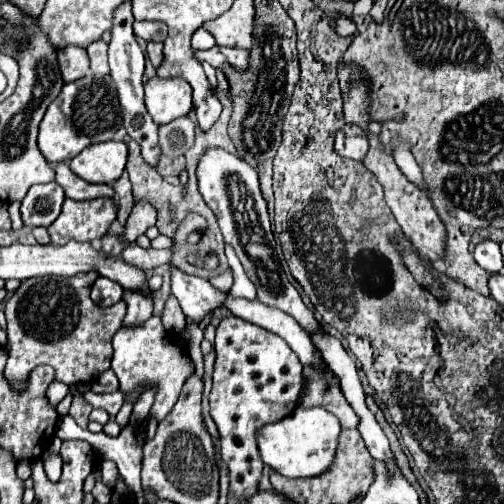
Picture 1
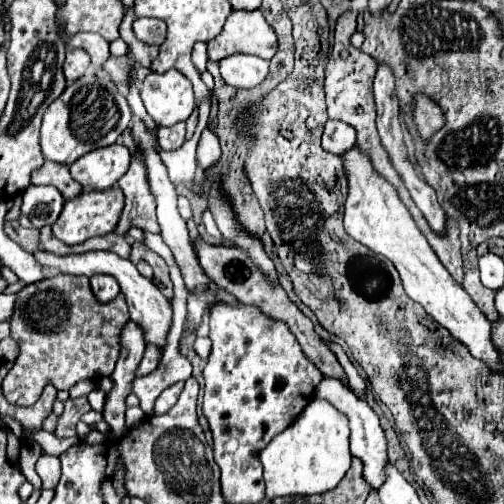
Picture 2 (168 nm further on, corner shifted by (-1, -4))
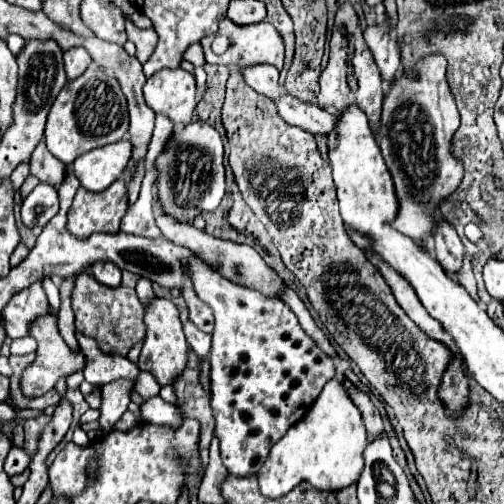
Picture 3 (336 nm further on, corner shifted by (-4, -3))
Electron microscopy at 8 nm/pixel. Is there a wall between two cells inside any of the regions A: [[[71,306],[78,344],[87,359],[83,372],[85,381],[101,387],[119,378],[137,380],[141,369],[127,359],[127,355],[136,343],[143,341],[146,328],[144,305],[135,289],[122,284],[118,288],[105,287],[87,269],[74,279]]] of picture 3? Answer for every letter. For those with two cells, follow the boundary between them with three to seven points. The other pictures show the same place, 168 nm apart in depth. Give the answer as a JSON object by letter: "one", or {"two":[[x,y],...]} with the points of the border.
{"A":{"two":[[77,334],[91,338],[107,354],[120,354],[126,357]]}}

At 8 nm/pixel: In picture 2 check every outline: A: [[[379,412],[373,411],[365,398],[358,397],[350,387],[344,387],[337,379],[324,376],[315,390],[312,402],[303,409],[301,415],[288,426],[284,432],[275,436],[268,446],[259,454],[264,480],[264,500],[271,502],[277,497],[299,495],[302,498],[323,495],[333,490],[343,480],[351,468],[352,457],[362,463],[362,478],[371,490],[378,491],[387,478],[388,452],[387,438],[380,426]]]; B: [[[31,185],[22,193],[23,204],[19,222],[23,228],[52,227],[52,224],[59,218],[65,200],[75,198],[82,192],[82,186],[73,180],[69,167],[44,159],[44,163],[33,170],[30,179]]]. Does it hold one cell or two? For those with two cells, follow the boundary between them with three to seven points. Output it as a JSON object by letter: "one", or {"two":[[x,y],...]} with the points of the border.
{"A":{"two":[[315,397],[327,399],[347,418],[349,450],[352,456]]},"B":{"two":[[31,185],[51,184],[65,199]]}}

